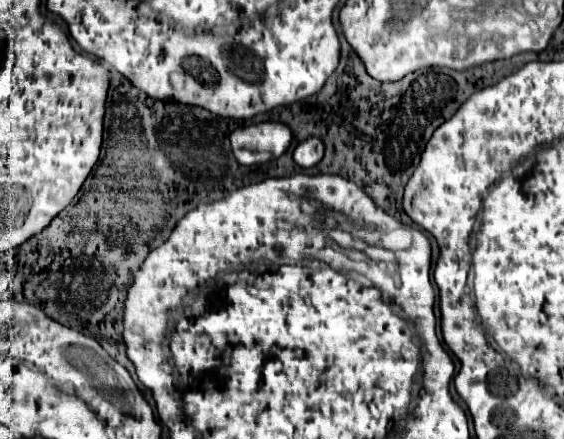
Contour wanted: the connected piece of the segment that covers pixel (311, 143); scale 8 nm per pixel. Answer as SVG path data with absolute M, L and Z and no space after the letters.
M307 138L295 148L295 162L301 168L311 168L315 166L325 152L325 144L321 138Z

